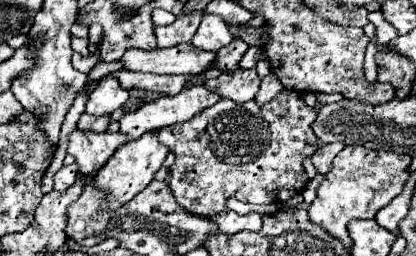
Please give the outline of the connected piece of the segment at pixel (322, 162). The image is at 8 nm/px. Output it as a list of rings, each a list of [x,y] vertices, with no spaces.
[[[331,142],[331,144],[323,144],[323,146],[319,146],[317,152],[315,152],[313,158],[311,158],[313,166],[317,168],[317,172],[319,172],[319,174],[327,174],[327,172],[331,170],[331,162],[333,162],[333,158],[335,158],[343,148],[345,148],[343,142]]]

